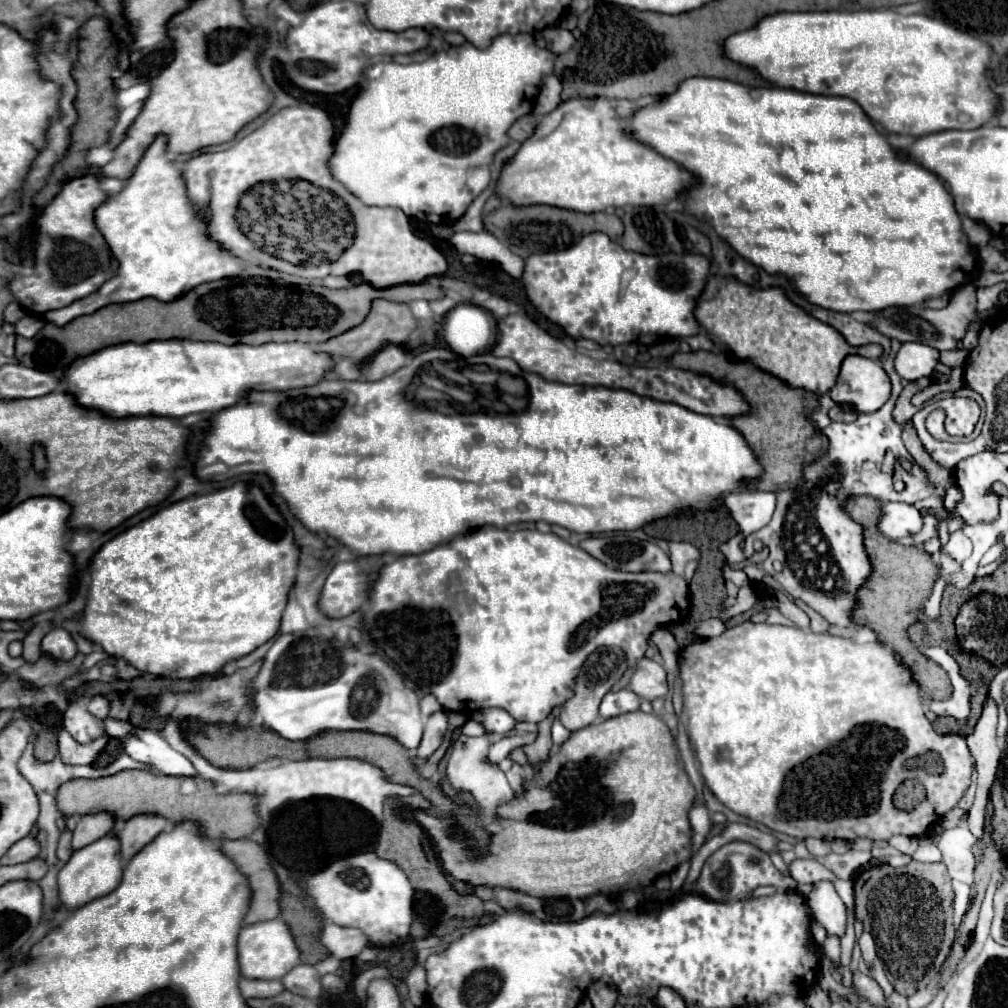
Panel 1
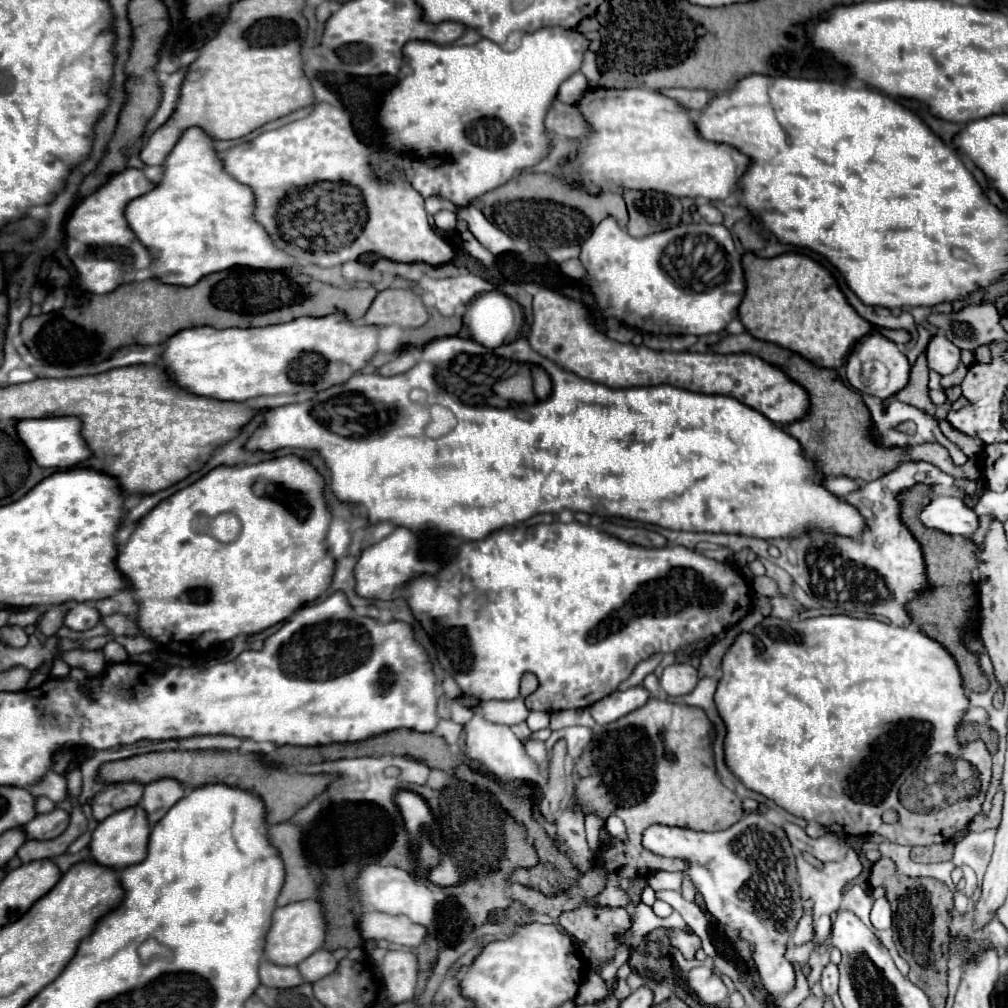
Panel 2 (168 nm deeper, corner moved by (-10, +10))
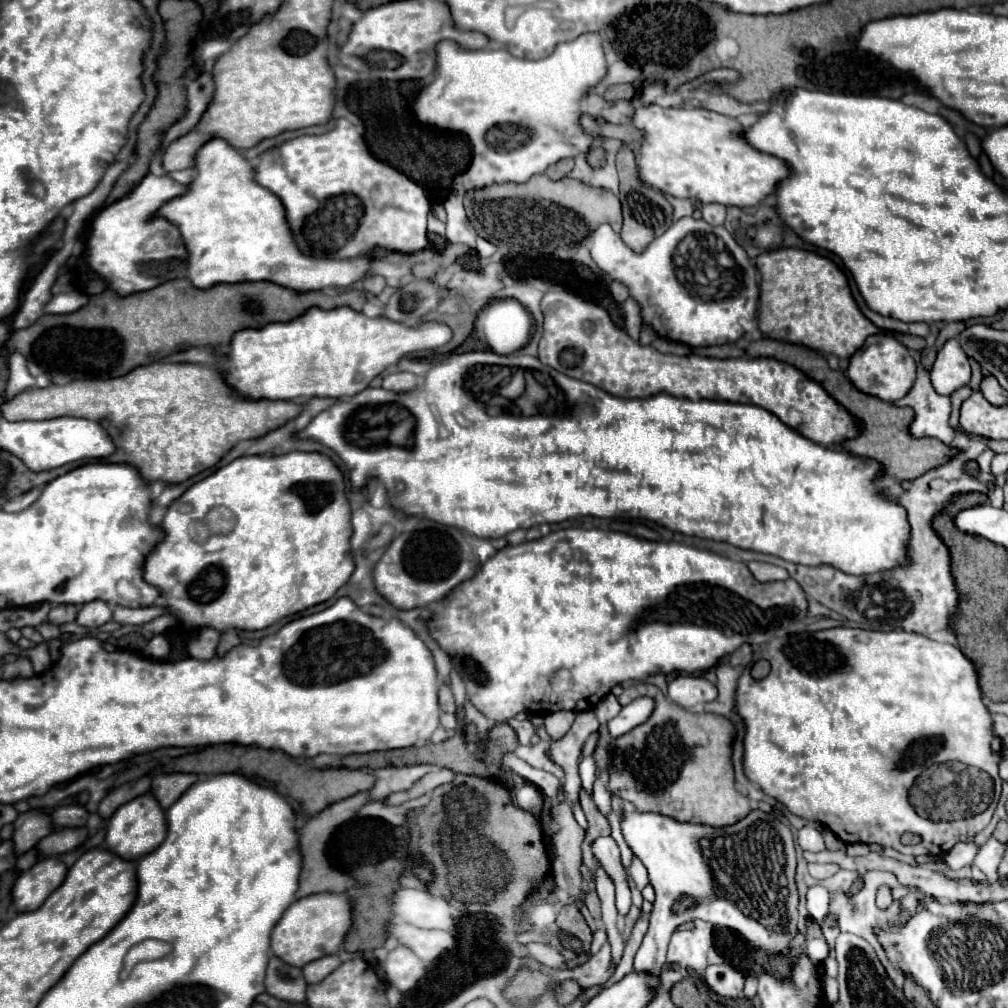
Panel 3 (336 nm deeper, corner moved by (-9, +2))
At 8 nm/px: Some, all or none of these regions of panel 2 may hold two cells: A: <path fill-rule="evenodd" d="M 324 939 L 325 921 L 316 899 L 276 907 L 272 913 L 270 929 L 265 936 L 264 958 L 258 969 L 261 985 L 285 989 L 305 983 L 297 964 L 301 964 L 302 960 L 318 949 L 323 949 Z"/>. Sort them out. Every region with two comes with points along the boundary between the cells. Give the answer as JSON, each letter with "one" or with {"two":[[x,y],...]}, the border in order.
{"A":{"two":[[264,958],[277,965],[296,967]]}}

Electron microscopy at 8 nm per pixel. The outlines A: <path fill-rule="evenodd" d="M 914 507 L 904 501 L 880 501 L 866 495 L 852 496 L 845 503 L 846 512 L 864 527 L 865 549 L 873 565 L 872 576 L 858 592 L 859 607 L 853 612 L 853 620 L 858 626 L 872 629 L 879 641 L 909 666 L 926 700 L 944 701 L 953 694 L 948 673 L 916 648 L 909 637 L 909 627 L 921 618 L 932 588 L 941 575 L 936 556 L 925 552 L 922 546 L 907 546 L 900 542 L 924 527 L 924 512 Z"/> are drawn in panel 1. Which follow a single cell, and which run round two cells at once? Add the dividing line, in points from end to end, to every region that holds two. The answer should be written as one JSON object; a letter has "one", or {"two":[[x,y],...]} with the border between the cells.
{"A":{"two":[[881,501],[877,528],[888,538],[900,540]]}}

